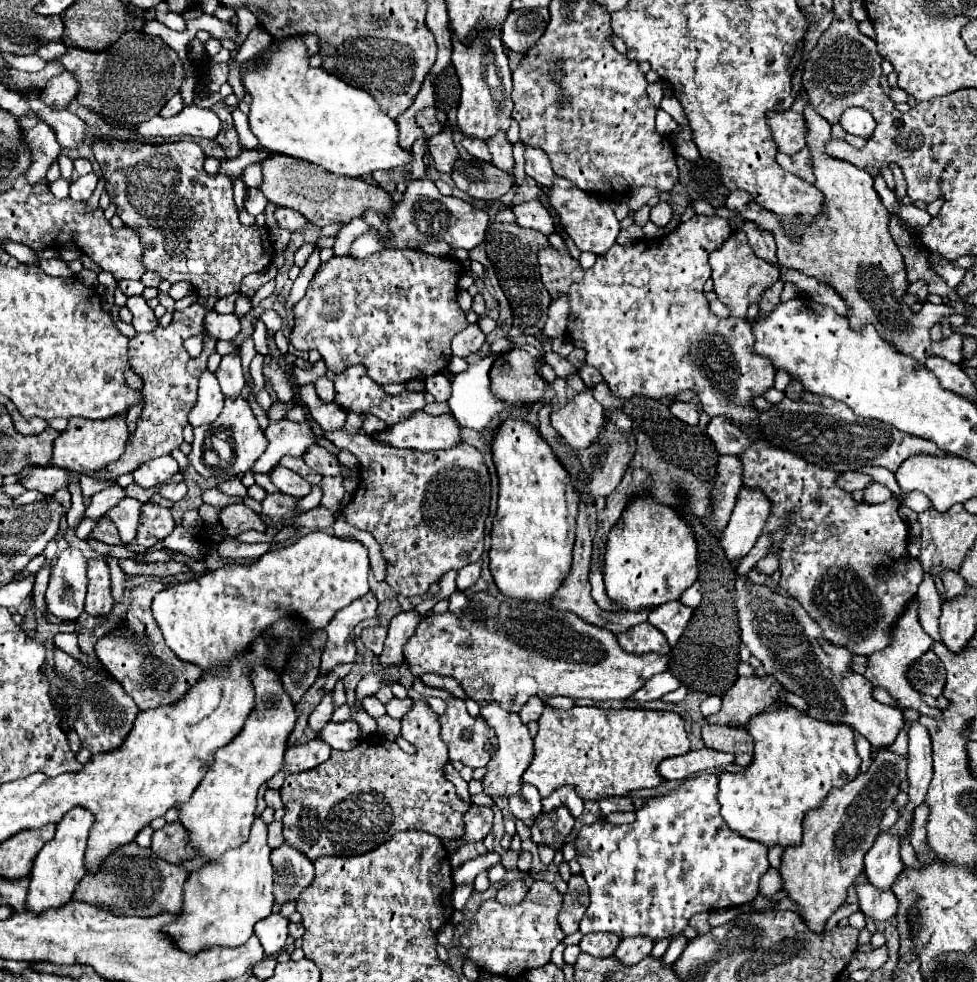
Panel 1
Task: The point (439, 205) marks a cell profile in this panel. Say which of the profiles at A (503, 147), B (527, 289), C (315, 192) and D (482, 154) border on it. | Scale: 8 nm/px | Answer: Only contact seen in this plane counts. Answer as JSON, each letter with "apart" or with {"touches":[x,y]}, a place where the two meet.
{"A":"apart","B":{"touches":[486,232]},"C":{"touches":[391,211]},"D":"apart"}

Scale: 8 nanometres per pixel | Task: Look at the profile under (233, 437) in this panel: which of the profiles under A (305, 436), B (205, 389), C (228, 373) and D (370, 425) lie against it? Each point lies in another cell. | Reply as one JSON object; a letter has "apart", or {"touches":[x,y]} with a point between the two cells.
{"A":{"touches":[262,452]},"B":{"touches":[222,408]},"C":{"touches":[231,398]},"D":"apart"}

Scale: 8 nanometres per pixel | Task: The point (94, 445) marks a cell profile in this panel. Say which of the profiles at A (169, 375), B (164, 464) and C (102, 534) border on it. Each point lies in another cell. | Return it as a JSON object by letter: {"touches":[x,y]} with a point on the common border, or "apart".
{"A":{"touches":[117,459]},"B":"apart","C":"apart"}

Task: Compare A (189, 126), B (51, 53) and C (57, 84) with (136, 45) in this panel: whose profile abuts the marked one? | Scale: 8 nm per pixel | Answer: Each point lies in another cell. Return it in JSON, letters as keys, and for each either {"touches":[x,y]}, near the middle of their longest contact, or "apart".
{"A":{"touches":[147,119]},"B":{"touches":[64,54]},"C":{"touches":[75,80]}}

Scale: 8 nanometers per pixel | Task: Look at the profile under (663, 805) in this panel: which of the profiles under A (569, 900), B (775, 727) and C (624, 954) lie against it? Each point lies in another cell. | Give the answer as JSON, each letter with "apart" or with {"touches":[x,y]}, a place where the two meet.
{"A":{"touches":[588,897]},"B":{"touches":[726,822]},"C":{"touches":[639,936]}}

